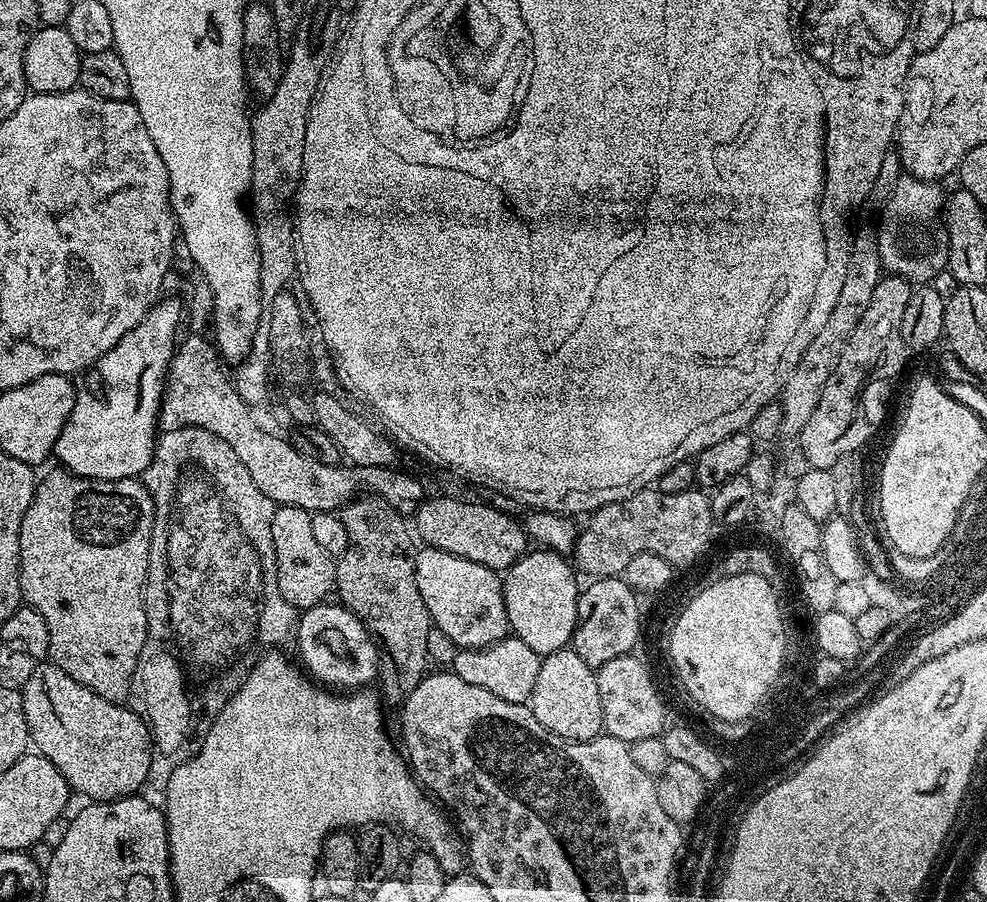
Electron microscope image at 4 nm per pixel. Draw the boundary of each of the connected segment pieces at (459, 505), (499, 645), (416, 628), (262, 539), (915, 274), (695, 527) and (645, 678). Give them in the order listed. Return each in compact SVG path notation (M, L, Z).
M436 496L433 500L425 499L415 509L415 516L415 535L419 539L421 536L427 547L478 562L478 566L486 566L497 574L518 562L530 548L530 540L524 533L521 521L488 504L471 504L468 500L455 500L452 496Z
M509 634L485 648L461 648L454 654L454 662L450 671L462 682L470 682L470 686L482 686L482 690L490 690L490 694L498 694L511 704L528 704L534 694L534 682L538 678L542 657L522 638Z
M361 494L348 501L338 515L348 531L348 545L336 560L334 592L338 598L350 602L350 611L362 612L361 622L368 627L379 652L378 682L386 682L386 672L390 672L394 680L394 688L382 690L382 694L398 698L400 706L426 675L430 664L426 650L430 621L426 602L422 602L422 594L418 594L416 552L412 548L414 536L409 525L408 528L404 525L405 517L401 513L371 494Z
M179 428L163 434L172 440L172 448L168 448L168 452L158 448L151 469L160 472L160 476L180 476L180 480L176 480L176 484L180 484L180 512L176 512L176 524L172 524L172 544L168 544L166 536L162 536L166 526L152 527L152 551L156 555L154 564L157 569L164 568L164 572L156 572L150 581L156 590L151 595L148 627L152 630L172 628L172 640L180 651L180 684L188 682L188 686L182 686L184 696L152 696L152 671L158 667L157 661L141 659L136 667L134 688L137 693L140 691L144 703L142 712L152 737L152 761L147 783L156 790L163 790L170 782L170 774L200 751L217 714L238 687L238 676L228 671L256 636L256 621L260 612L256 580L259 579L259 568L270 566L276 558L272 519L277 509L277 505L266 498L258 486L254 486L250 470L242 466L238 454L234 454L232 447L222 442L222 438L202 428Z
M904 179L893 187L892 193L879 208L880 225L874 232L874 238L878 242L880 267L885 273L900 276L913 285L924 286L931 282L938 273L945 271L948 266L948 230L945 221L941 219L946 212L946 192L940 189L939 183L930 180Z
M649 486L642 492L635 492L630 498L619 500L597 508L587 517L588 525L579 529L574 551L574 564L588 578L620 576L626 566L630 566L630 558L638 558L638 554L658 554L658 558L666 558L666 562L675 565L695 565L700 555L708 548L712 540L712 502L709 493L704 490L693 490L682 494L662 494L655 487Z
M636 654L610 658L596 669L598 694L602 697L602 722L607 735L633 744L642 738L660 736L666 727L664 721L664 700L652 681L651 667Z

